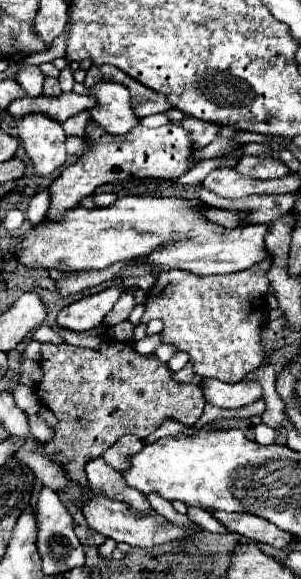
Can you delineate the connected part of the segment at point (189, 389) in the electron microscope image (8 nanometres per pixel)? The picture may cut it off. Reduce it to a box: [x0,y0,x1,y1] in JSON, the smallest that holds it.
[35,342,203,482]

